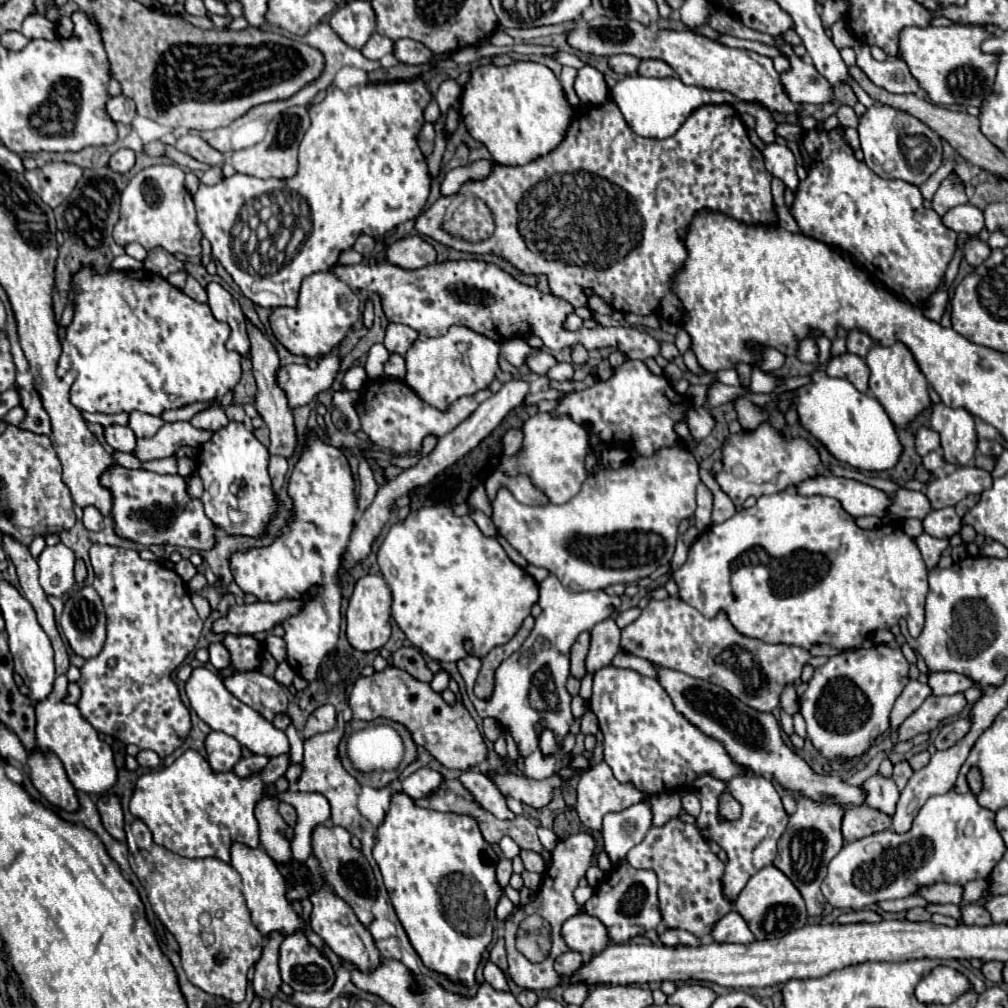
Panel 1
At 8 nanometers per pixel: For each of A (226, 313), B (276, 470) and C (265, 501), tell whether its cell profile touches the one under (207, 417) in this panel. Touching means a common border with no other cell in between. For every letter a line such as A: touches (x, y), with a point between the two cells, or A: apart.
A: apart
B: apart
C: touches (221, 427)

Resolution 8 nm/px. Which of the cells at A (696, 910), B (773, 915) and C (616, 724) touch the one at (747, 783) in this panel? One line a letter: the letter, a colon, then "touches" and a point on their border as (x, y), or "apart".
A: touches (722, 885)
B: touches (749, 879)
C: touches (714, 776)

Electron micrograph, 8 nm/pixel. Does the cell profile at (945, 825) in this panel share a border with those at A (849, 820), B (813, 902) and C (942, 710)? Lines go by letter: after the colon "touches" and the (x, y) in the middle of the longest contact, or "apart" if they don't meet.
A: touches (868, 835)
B: touches (826, 873)
C: apart

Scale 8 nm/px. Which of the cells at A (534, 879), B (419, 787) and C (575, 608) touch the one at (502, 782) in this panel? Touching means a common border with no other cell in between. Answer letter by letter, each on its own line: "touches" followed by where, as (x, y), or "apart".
A: apart
B: apart
C: touches (537, 779)

